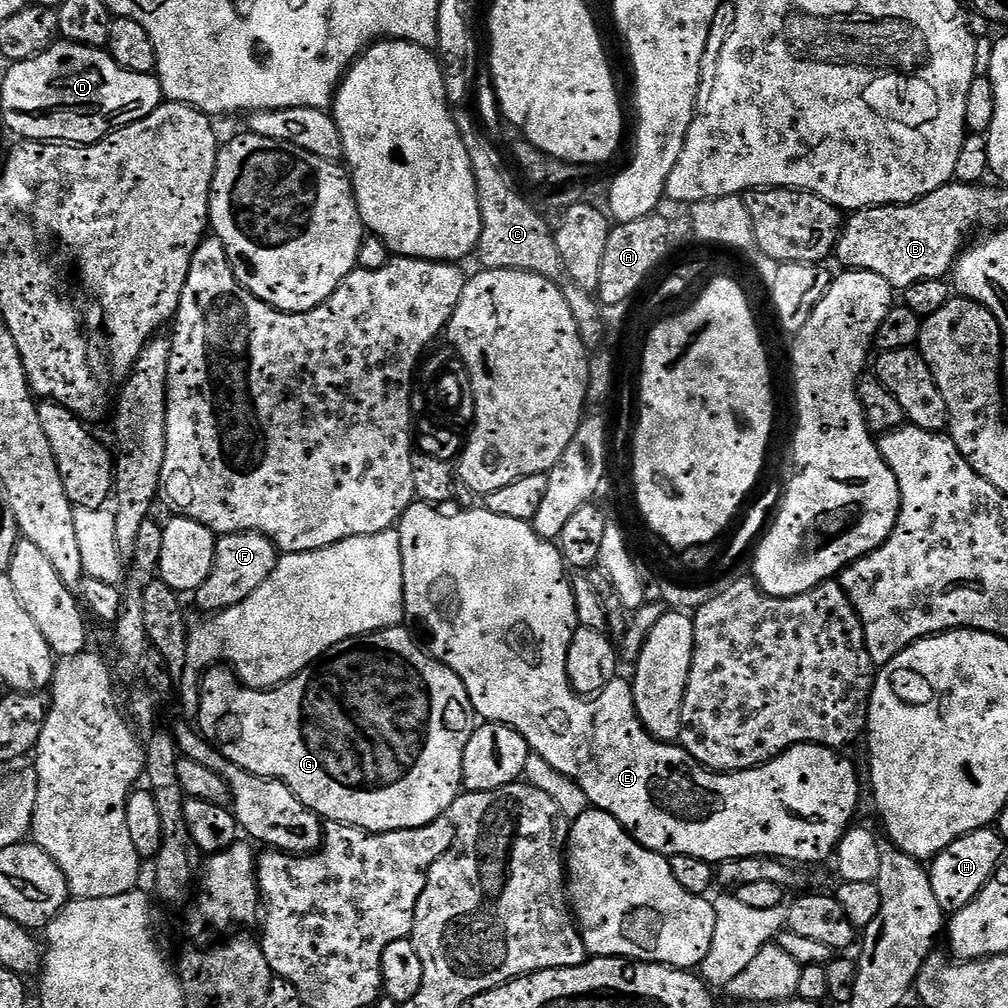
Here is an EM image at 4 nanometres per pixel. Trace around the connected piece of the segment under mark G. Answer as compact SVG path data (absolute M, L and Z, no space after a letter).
M404 626L383 628L381 632L371 632L369 636L357 636L355 640L342 642L321 656L315 666L299 672L293 680L287 680L275 690L244 687L231 667L210 668L200 681L199 716L199 731L211 742L212 747L218 749L230 762L234 762L234 766L242 766L242 770L255 776L264 776L267 780L281 780L317 816L333 824L349 824L361 828L363 832L421 828L445 815L462 791L462 758L466 754L466 742L470 742L472 733L478 727L468 691L466 686L462 686L462 678L458 678L458 674L454 674L454 670L447 668L442 661L435 660L425 649L423 652Z

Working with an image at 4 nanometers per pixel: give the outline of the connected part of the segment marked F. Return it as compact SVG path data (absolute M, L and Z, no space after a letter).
M235 532L219 537L216 541L216 565L212 567L210 578L206 578L194 593L197 606L204 614L215 614L246 602L246 598L250 598L250 594L270 578L280 557L276 543L260 532Z

